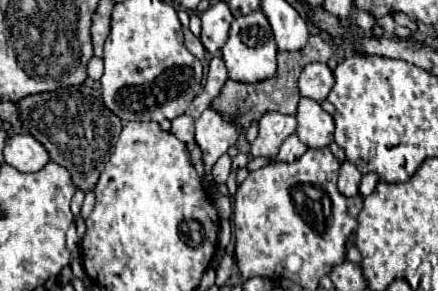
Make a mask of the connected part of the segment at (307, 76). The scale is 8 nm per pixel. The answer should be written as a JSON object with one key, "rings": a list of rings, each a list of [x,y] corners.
{"rings":[[[309,63],[299,77],[299,91],[303,97],[321,103],[327,99],[333,83],[333,73],[325,63]]]}

